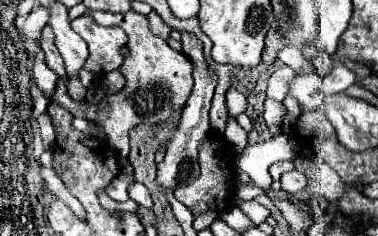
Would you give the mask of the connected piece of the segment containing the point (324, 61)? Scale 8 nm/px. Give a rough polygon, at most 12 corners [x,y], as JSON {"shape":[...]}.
{"shape":[[326,51],[314,55],[318,75],[328,75],[334,67]]}

